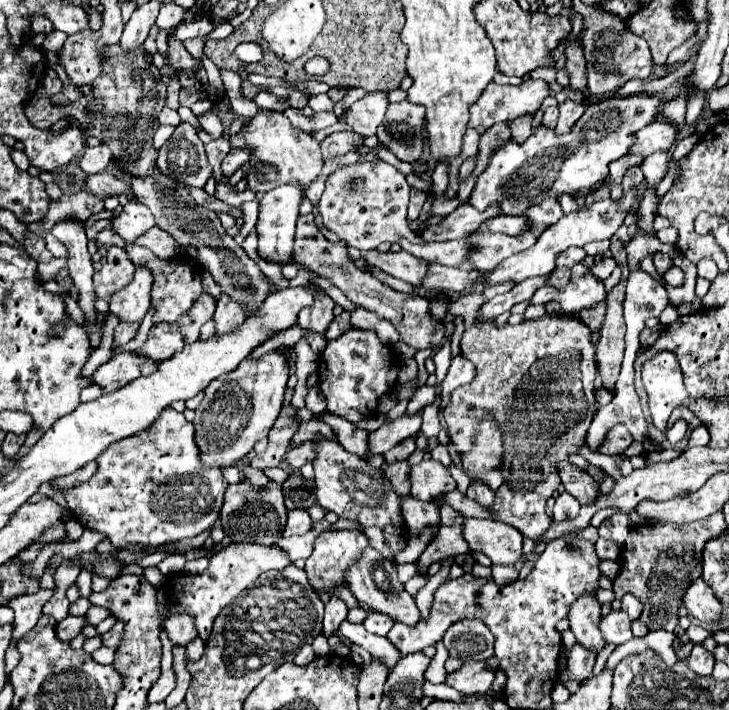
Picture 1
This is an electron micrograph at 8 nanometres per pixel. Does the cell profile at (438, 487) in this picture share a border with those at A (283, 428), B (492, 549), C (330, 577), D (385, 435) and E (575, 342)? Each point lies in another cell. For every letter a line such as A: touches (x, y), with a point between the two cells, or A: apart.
A: apart
B: apart
C: apart
D: apart
E: touches (447, 492)

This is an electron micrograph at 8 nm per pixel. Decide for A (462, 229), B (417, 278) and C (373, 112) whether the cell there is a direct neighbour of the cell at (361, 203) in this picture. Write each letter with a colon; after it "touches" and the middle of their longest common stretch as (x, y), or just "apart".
A: touches (443, 240)
B: touches (416, 256)
C: apart

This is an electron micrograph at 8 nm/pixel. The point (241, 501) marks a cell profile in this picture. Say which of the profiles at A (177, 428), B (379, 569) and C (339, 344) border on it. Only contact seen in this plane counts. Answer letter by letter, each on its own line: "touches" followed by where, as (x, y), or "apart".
A: touches (223, 503)
B: apart
C: apart

